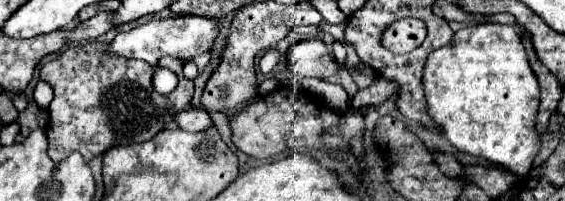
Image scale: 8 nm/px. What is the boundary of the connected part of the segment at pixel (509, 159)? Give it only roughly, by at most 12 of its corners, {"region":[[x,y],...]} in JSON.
{"region":[[513,27],[427,55],[427,111],[451,145],[519,177],[539,85]]}

